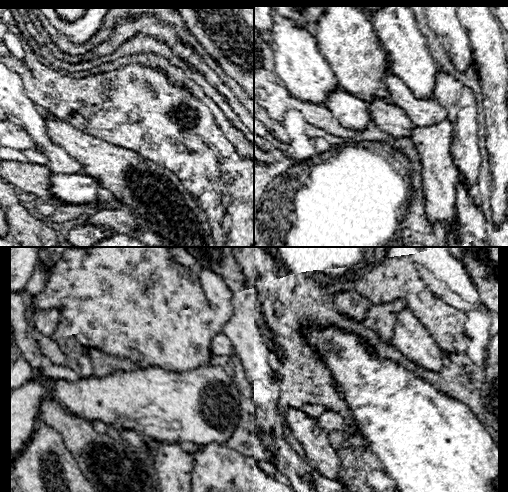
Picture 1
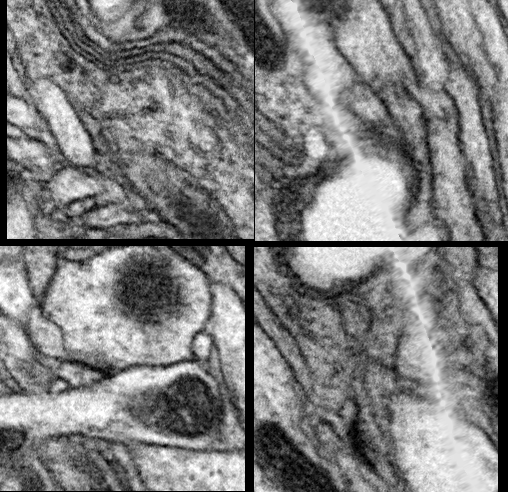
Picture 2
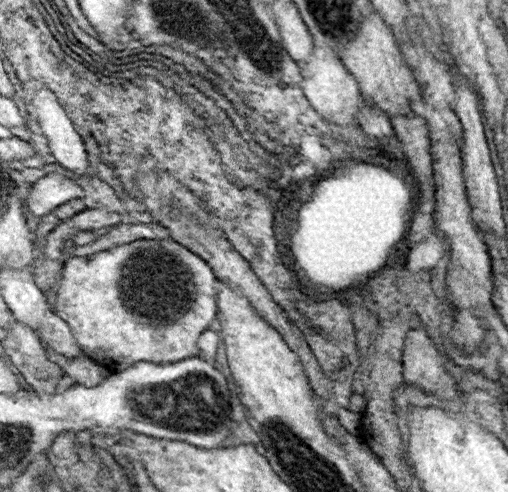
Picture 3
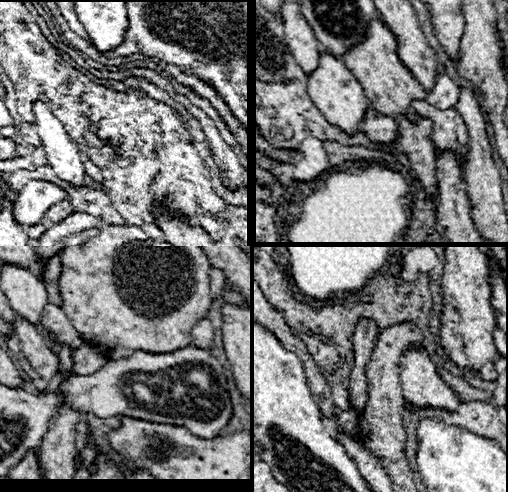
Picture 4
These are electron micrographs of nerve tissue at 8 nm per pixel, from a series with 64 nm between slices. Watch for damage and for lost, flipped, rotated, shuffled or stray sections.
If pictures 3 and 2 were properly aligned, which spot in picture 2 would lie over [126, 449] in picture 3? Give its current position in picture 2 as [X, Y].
[119, 453]

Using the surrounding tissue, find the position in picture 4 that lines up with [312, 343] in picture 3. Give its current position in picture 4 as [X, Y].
[309, 344]

